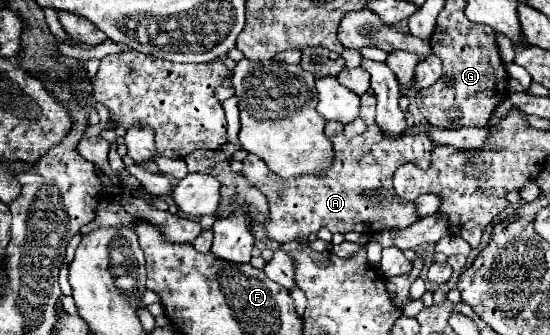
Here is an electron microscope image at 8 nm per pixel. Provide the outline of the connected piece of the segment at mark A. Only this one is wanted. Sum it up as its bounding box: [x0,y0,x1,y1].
[239,93,433,243]

